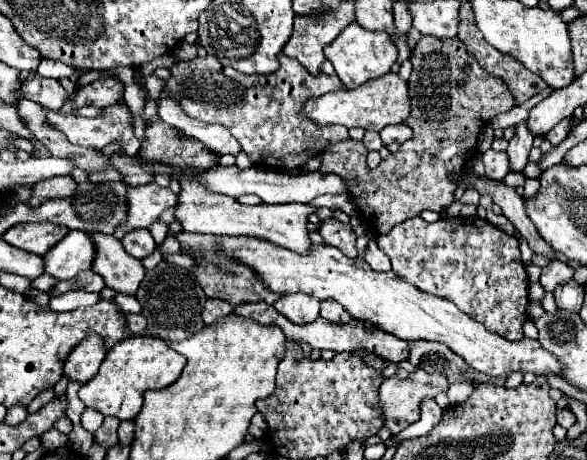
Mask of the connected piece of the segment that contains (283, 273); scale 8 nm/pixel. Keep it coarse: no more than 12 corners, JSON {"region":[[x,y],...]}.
{"region":[[178,233],[276,293],[338,301],[404,341],[440,341],[492,377],[562,377],[534,339],[508,341],[394,271],[332,245]]}

